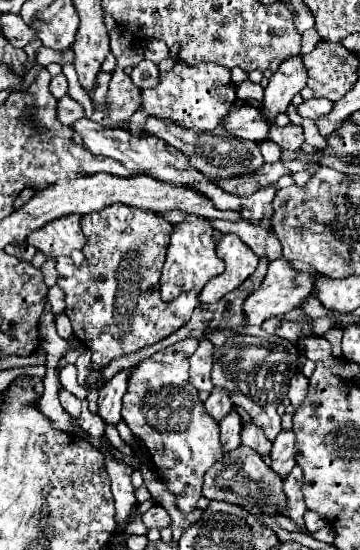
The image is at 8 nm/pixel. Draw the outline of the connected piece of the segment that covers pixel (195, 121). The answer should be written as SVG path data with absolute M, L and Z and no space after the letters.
M184 62L176 64L172 72L164 72L162 80L156 88L142 92L144 100L140 110L128 120L128 132L134 136L144 136L144 122L150 114L172 120L184 128L194 130L214 130L222 116L230 112L230 106L236 102L236 86L230 80L230 70L218 64L202 62L196 66L188 66Z

